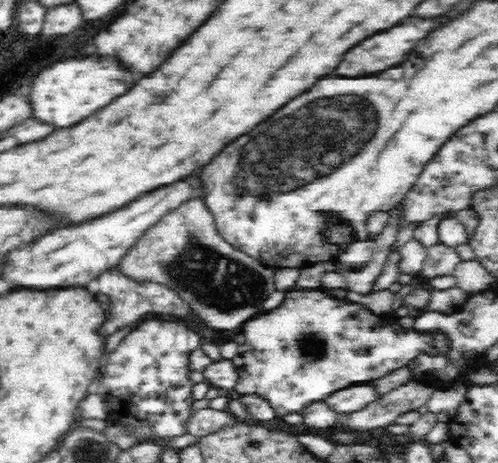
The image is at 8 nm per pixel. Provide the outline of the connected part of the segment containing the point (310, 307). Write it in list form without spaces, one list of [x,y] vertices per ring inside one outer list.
[[[322,287],[312,288],[312,290],[302,288],[290,288],[288,290],[294,290],[294,292],[285,294],[284,302],[280,304],[280,308],[274,308],[274,310],[268,312],[268,314],[264,312],[264,316],[254,317],[248,320],[247,323],[244,323],[242,328],[244,328],[244,334],[246,334],[246,344],[242,344],[242,346],[238,348],[238,354],[231,359],[234,368],[236,368],[236,372],[238,372],[238,382],[233,386],[234,390],[242,396],[255,394],[266,400],[266,402],[269,402],[269,405],[274,409],[274,413],[276,413],[276,419],[290,416],[290,414],[296,414],[296,412],[302,412],[306,406],[310,406],[310,404],[314,404],[314,402],[318,402],[318,400],[328,398],[332,392],[382,378],[390,371],[396,370],[396,368],[400,368],[400,366],[408,365],[422,352],[440,353],[441,350],[446,348],[447,342],[442,336],[424,336],[424,334],[418,334],[418,332],[414,332],[414,330],[406,330],[406,328],[400,326],[398,323],[399,318],[394,314],[385,315],[382,317],[382,320],[380,320],[380,318],[374,316],[374,313],[368,310],[366,306],[356,304],[356,302],[348,302],[346,299],[336,298]]]

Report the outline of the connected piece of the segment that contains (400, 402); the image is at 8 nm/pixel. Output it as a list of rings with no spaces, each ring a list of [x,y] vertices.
[[[407,382],[392,390],[390,394],[382,394],[380,400],[368,404],[364,410],[350,412],[340,420],[340,430],[346,432],[370,432],[376,428],[388,427],[394,424],[398,417],[408,410],[416,410],[418,406],[427,404],[434,388],[420,384],[420,382]]]

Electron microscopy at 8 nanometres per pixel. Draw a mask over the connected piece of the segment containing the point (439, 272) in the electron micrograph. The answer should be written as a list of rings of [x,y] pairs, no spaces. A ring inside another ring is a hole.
[[[442,243],[426,249],[426,258],[422,268],[422,276],[434,279],[440,276],[453,276],[461,256],[450,246]]]

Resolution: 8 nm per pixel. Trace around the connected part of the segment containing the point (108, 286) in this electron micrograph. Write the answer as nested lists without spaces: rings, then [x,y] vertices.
[[[116,268],[104,272],[104,274],[98,278],[98,284],[100,284],[100,292],[104,292],[104,294],[108,296],[108,304],[110,304],[108,310],[106,310],[106,320],[102,322],[102,326],[100,326],[100,330],[98,330],[98,334],[100,334],[102,338],[112,336],[112,334],[118,332],[120,328],[130,326],[130,324],[138,322],[142,316],[148,316],[148,314],[160,314],[160,316],[182,320],[192,315],[187,304],[184,303],[183,300],[180,300],[174,291],[171,291],[161,284],[137,283],[133,280],[128,280],[128,278],[116,272]]]

